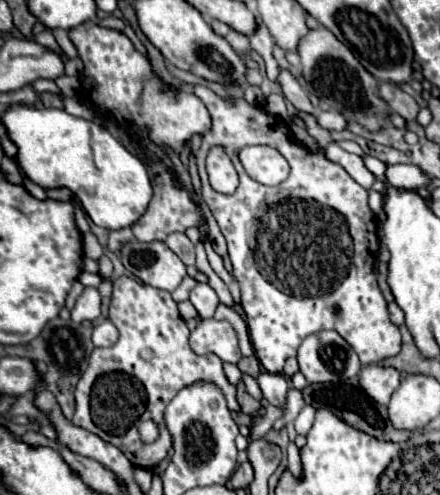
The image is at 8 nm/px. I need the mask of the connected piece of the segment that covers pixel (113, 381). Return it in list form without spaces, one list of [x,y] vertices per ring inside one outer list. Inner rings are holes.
[[[125,276],[115,280],[109,320],[117,326],[119,340],[109,348],[93,350],[89,368],[75,388],[77,404],[71,422],[119,448],[133,466],[151,470],[167,456],[171,440],[165,432],[161,412],[181,388],[197,380],[213,380],[225,392],[229,410],[239,410],[235,386],[227,382],[221,358],[215,354],[195,354],[191,350],[189,328],[167,290]],[[145,420],[153,420],[159,426],[159,438],[153,444],[145,444],[139,436],[139,424]]]

